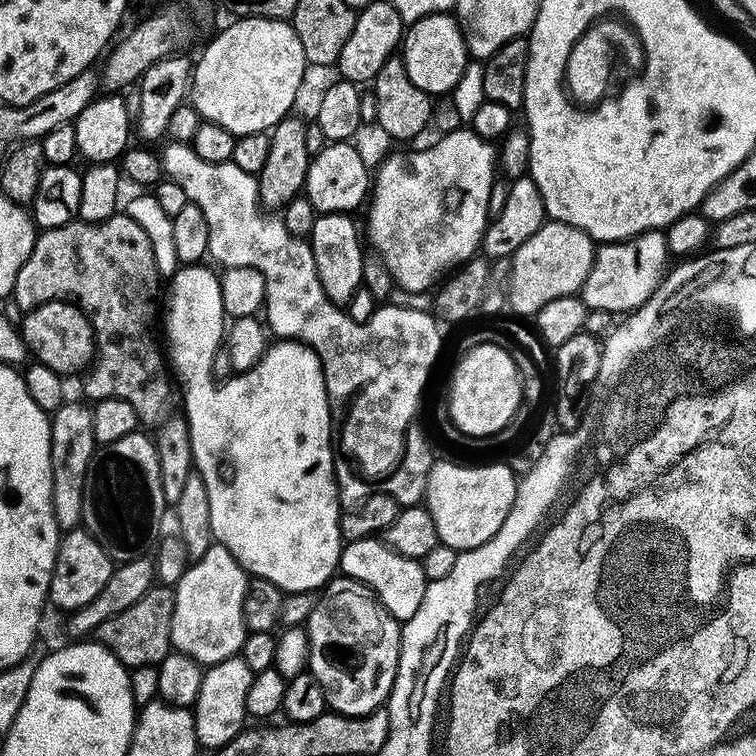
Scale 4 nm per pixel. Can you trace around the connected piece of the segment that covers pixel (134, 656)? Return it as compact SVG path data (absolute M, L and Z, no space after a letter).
M168 586L149 587L134 606L106 618L97 626L95 639L120 659L124 667L131 670L147 664L156 666L167 658L172 643L172 615L176 605L176 594Z

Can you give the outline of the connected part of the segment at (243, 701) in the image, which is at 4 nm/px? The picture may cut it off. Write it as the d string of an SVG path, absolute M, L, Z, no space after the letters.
M240 654L211 665L203 673L200 692L194 703L196 742L201 749L215 750L226 746L245 727L244 715L250 712L248 696L251 694L253 677L254 673Z

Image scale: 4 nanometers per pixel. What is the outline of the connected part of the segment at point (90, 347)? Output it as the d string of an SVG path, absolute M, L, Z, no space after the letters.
M51 300L37 308L27 309L18 327L20 337L24 339L24 345L28 347L29 353L39 363L56 373L80 371L83 373L96 356L96 336L92 333L88 315L69 300Z

